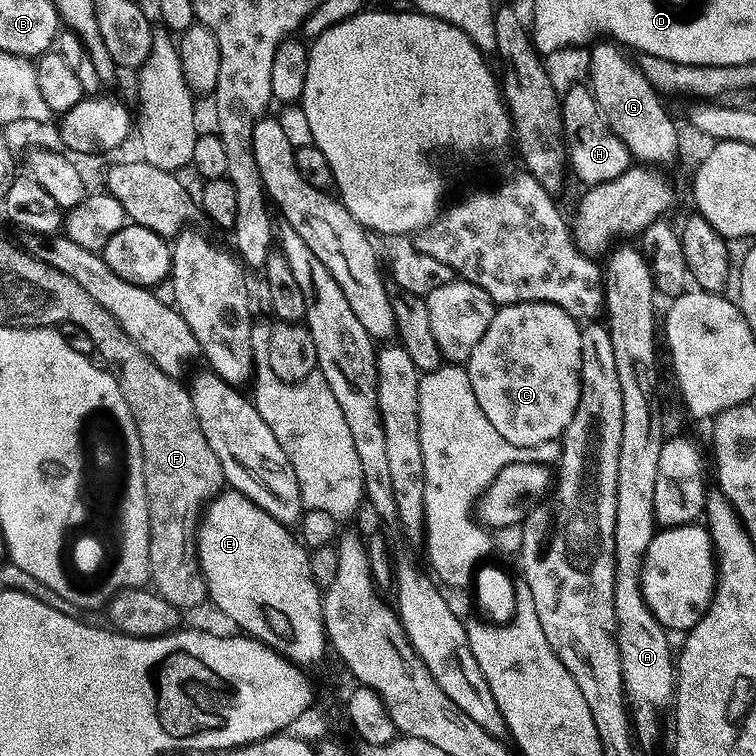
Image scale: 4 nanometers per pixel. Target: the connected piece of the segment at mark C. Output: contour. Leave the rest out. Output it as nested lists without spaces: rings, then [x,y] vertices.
[[[509,304],[501,307],[497,311],[496,317],[490,324],[490,330],[486,332],[485,338],[475,347],[474,354],[468,360],[466,365],[470,374],[470,382],[474,389],[474,396],[478,404],[482,406],[482,412],[486,418],[490,419],[490,424],[494,426],[498,434],[506,439],[512,446],[519,448],[537,448],[546,442],[560,440],[566,434],[570,422],[574,422],[574,414],[578,414],[580,405],[580,395],[582,386],[580,385],[580,375],[582,374],[582,324],[581,321],[575,320],[566,310],[562,310],[553,304]]]

